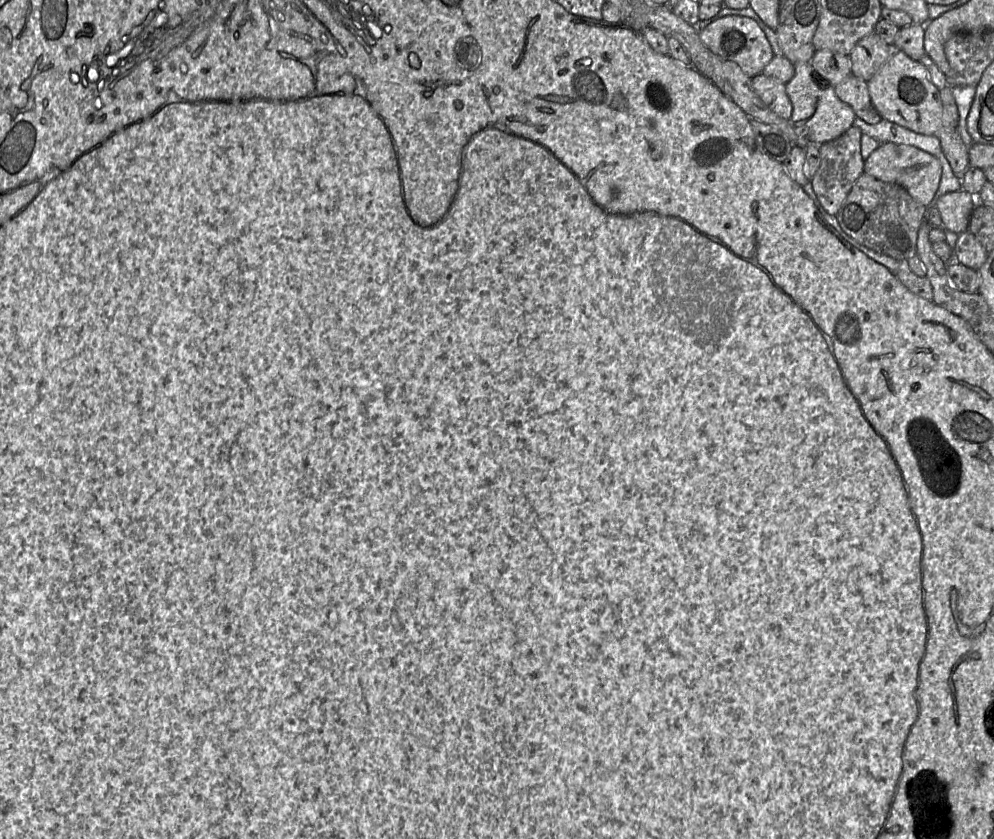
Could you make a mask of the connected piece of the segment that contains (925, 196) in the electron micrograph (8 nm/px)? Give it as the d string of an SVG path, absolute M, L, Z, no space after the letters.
M887 142L881 143L864 161L864 173L902 186L918 203L927 207L939 187L942 166L935 156L917 147Z

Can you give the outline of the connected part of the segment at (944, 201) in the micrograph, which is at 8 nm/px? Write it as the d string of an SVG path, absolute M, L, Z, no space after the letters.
M966 191L948 192L936 201L940 212L942 228L956 234L966 232L970 215L977 204L977 197Z

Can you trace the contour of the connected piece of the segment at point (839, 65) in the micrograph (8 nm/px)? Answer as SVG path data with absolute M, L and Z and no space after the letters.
M830 50L816 51L810 61L813 67L812 77L821 77L825 84L835 87L851 75L851 60L849 55L843 55Z

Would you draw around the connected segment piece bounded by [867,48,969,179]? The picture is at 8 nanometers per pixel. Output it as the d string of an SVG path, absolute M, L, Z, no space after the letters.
M892 48L890 57L867 83L871 102L882 119L919 134L937 137L953 173L961 179L969 168L968 147L961 139L958 125L951 126L945 120L939 89L932 83L926 67L903 51Z

